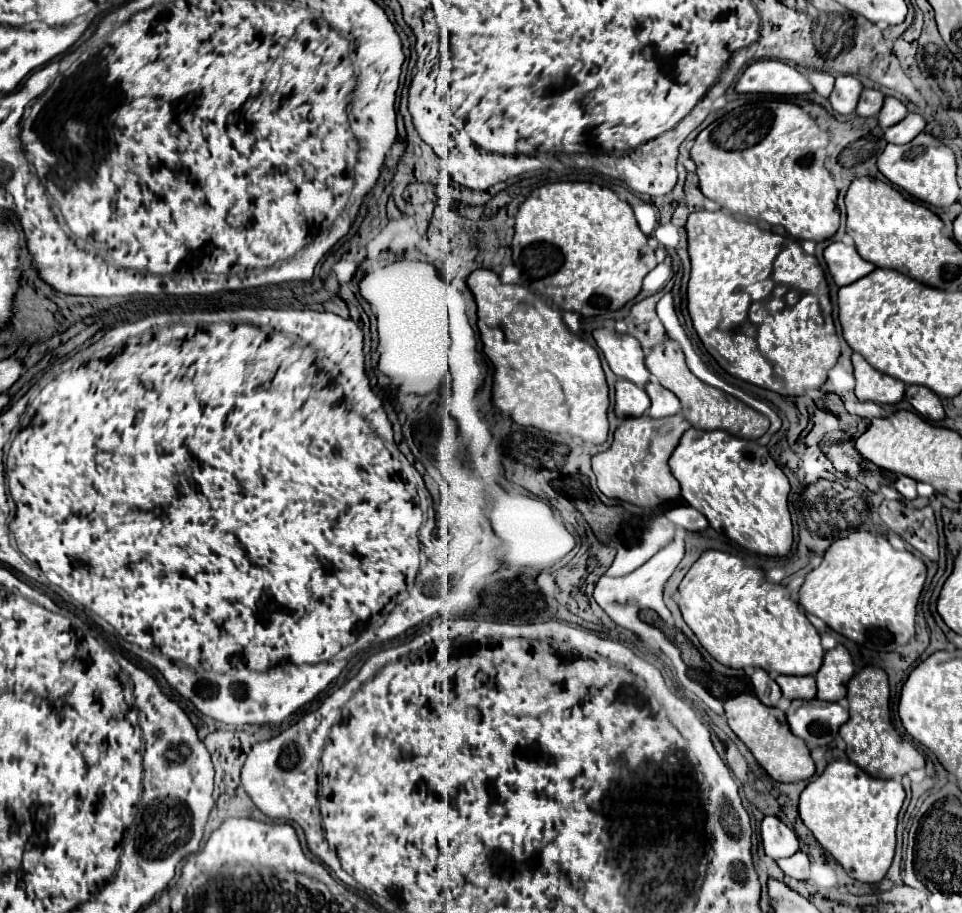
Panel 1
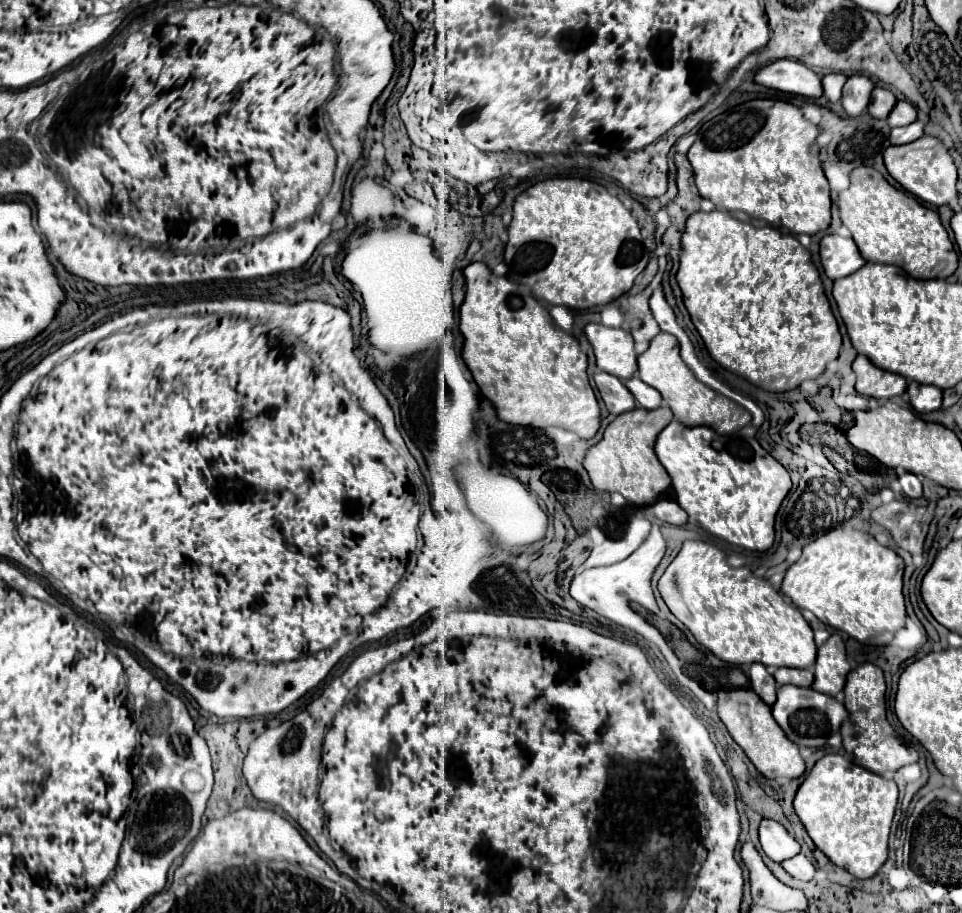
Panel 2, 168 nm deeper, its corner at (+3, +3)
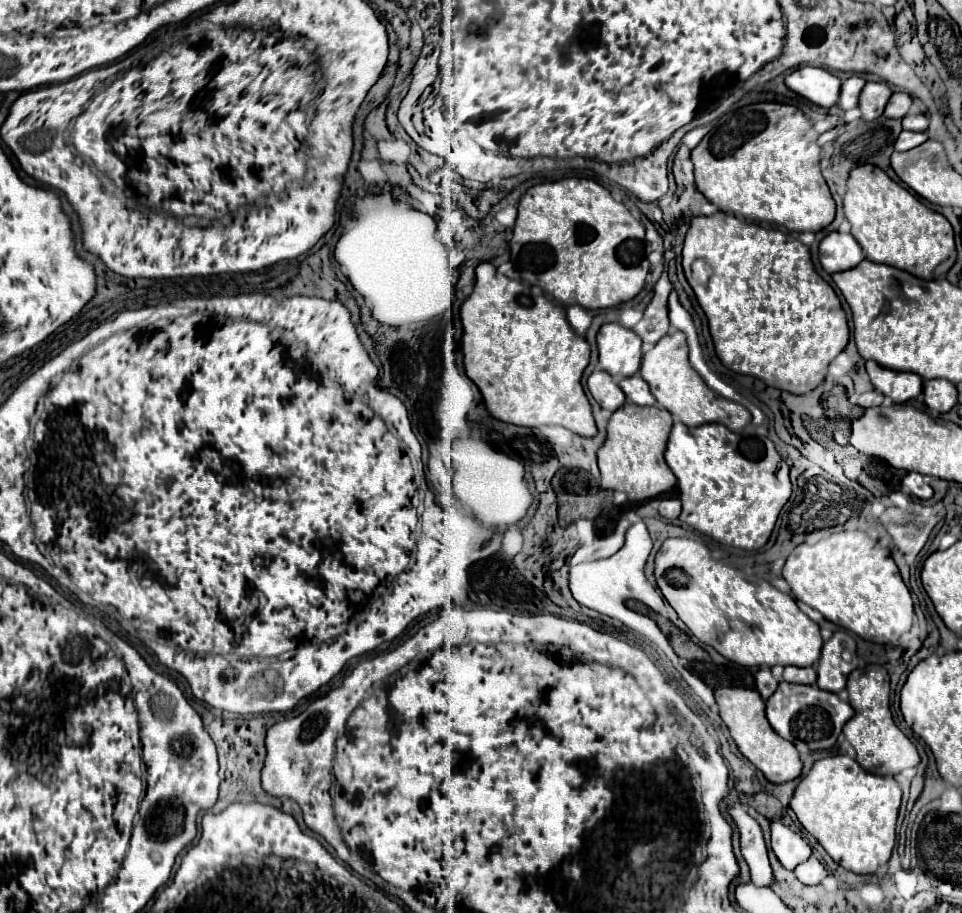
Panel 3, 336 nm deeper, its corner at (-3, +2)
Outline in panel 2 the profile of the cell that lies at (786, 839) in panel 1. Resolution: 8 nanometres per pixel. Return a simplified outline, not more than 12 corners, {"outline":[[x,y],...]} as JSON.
{"outline":[[774,820],[760,822],[760,844],[774,862],[800,852],[800,844]]}

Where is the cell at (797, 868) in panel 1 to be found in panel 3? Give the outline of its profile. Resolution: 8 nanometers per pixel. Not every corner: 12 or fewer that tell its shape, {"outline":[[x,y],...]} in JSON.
{"outline":[[816,857],[800,863],[794,875],[804,885],[818,885],[828,875]]}

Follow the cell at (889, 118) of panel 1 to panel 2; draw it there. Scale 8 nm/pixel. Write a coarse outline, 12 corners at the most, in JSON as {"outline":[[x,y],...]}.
{"outline":[[898,102],[888,124],[908,126],[918,114],[910,102]]}

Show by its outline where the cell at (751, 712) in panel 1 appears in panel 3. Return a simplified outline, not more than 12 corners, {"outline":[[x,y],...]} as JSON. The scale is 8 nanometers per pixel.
{"outline":[[754,689],[714,691],[740,753],[768,781],[802,775],[798,749],[766,721]]}

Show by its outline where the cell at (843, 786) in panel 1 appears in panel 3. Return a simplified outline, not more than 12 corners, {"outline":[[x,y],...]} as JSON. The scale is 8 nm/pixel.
{"outline":[[848,755],[818,759],[792,809],[826,853],[876,873],[902,791]]}

